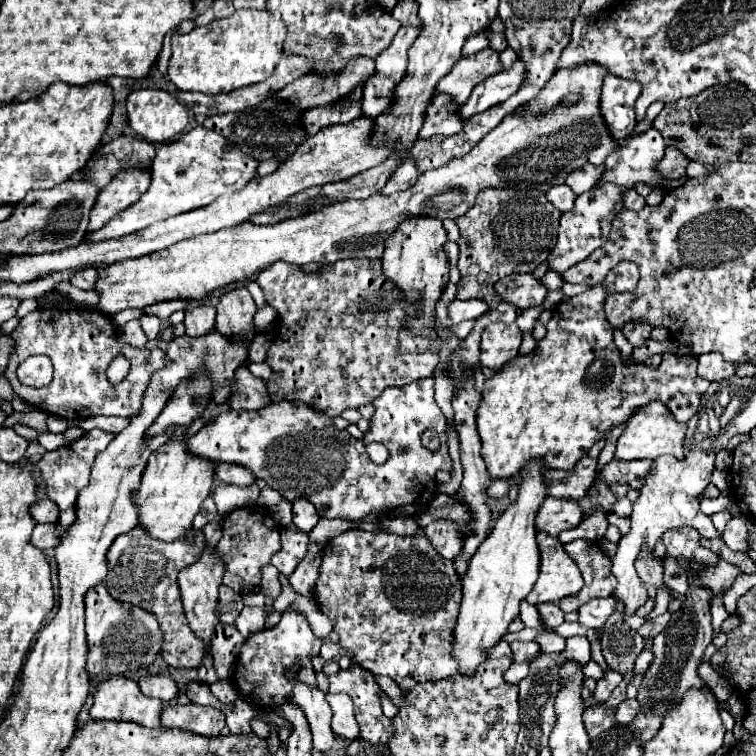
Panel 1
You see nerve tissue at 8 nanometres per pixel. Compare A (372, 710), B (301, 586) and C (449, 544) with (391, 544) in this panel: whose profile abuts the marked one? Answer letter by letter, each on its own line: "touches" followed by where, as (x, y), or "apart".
A: touches (364, 668)
B: touches (318, 571)
C: touches (434, 547)

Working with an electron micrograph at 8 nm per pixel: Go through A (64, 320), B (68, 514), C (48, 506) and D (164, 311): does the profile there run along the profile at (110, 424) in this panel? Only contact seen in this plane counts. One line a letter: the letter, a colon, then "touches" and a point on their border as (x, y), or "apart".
A: touches (105, 415)
B: touches (101, 429)
C: apart
D: apart

